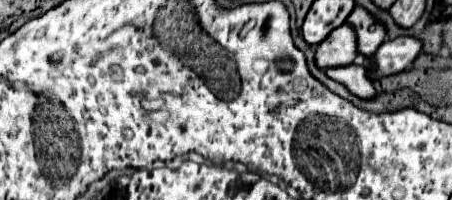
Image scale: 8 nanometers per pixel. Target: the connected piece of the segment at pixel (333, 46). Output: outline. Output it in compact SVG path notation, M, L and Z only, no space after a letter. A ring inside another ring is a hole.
M343 23L335 31L331 31L323 43L319 43L315 51L315 65L319 69L329 69L335 65L349 65L355 57L355 31L351 29L351 25Z

